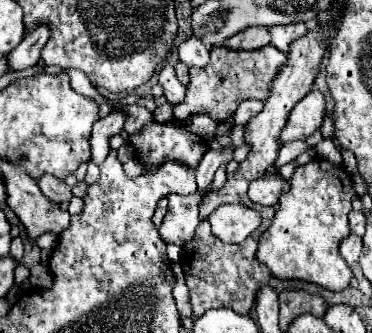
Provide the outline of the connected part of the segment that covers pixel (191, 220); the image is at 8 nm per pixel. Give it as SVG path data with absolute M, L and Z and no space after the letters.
M198 190L190 196L180 194L168 194L168 214L164 216L160 230L160 236L164 242L184 244L192 238L198 222L198 204L204 198L206 190Z

